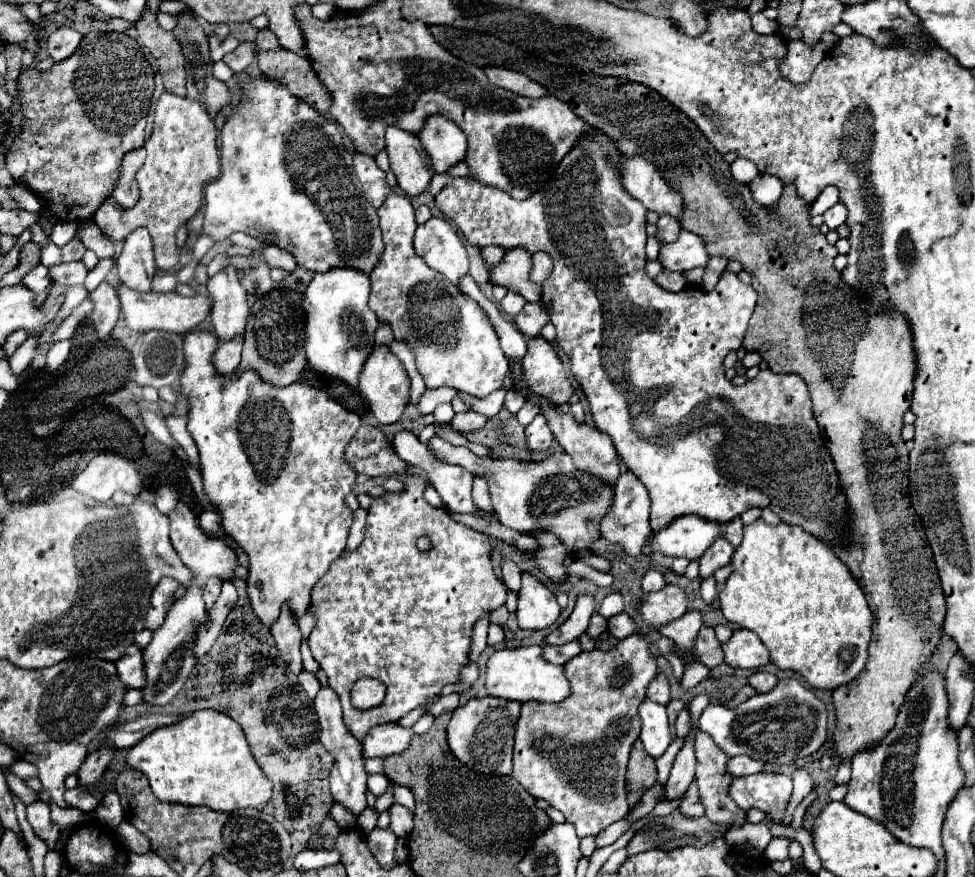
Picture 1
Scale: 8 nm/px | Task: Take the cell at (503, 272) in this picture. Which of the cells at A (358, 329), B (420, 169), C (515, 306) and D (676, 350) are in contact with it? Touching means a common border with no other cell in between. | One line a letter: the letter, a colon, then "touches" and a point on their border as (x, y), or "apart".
A: apart
B: apart
C: touches (522, 295)
D: touches (522, 247)

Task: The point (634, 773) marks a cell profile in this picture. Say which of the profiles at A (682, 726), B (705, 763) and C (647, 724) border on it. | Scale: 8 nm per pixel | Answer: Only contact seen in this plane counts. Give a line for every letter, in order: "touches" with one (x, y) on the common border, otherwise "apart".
A: apart
B: apart
C: touches (645, 749)

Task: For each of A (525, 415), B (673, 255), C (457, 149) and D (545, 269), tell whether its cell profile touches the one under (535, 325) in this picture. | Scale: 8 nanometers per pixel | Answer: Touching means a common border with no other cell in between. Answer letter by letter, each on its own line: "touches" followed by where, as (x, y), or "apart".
A: apart
B: apart
C: apart
D: apart

